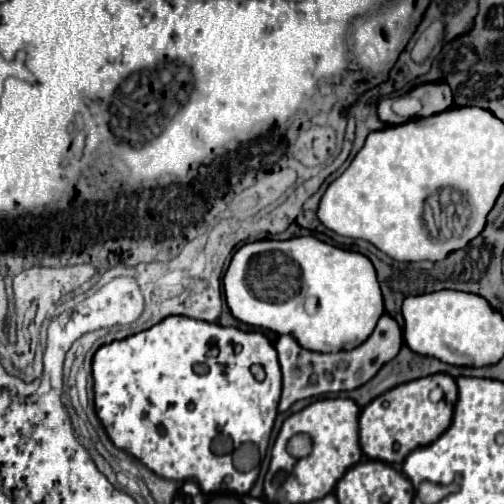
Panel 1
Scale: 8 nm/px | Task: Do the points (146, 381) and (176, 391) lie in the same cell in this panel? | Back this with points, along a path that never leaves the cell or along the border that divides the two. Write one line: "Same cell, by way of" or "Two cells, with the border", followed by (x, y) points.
Same cell, by way of (161, 388)

